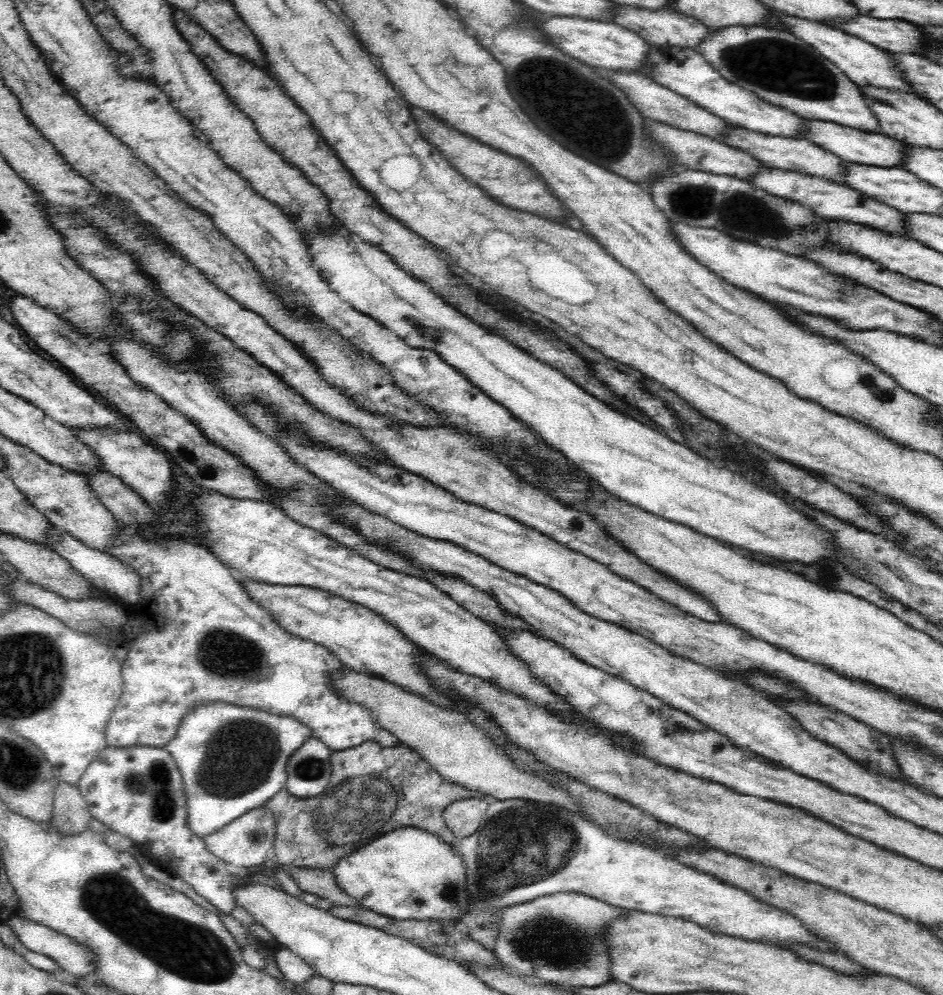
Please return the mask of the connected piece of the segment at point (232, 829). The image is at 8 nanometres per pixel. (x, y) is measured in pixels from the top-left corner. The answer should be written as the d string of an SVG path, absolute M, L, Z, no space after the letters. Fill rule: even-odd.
M260 807L242 814L236 820L226 824L224 828L220 828L218 832L205 836L202 842L212 856L235 871L242 868L248 869L250 866L260 866L273 848L274 835L274 817Z

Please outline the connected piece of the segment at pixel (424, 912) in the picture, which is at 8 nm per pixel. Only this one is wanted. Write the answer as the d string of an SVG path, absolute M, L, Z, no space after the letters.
M416 827L398 828L392 832L388 832L388 834L385 834L382 838L374 840L372 844L366 844L366 846L362 846L360 850L356 850L354 854L342 858L334 868L335 874L337 875L336 883L338 883L340 888L344 889L348 895L360 901L363 908L370 909L394 920L429 920L430 922L432 922L432 920L451 920L462 927L460 920L462 920L462 916L466 916L466 914L470 912L470 906L472 906L472 893L468 891L468 875L466 875L468 874L468 865L464 863L462 853L458 853L458 851L454 849L454 843L446 843L434 833Z

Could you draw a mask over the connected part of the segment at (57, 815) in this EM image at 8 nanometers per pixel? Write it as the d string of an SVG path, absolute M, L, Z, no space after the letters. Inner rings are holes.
M58 782L54 792L51 825L60 836L76 836L88 829L93 817L78 787Z

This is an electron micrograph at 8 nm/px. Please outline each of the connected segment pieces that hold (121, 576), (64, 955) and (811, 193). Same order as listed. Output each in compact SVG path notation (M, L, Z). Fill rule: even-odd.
M53 528L49 531L50 538L48 541L52 543L62 558L64 558L78 573L84 575L86 579L91 580L96 587L103 588L116 594L117 598L126 603L129 607L137 605L142 598L142 579L138 575L138 571L126 564L123 564L118 558L110 556L108 553L96 552L92 548L84 546L79 540L66 535L66 532Z
M17 915L10 918L6 925L13 941L22 942L28 949L49 956L66 975L81 978L94 972L93 954L71 938L45 926L22 920Z
M762 168L756 178L752 180L752 185L766 192L785 199L798 201L804 207L814 211L818 216L825 219L840 220L857 224L858 226L867 226L872 230L883 232L888 236L899 236L908 239L908 225L906 225L906 215L897 211L890 205L877 201L864 193L844 184L834 184L823 178L812 178L811 176L802 176L797 172L784 172L777 168Z

